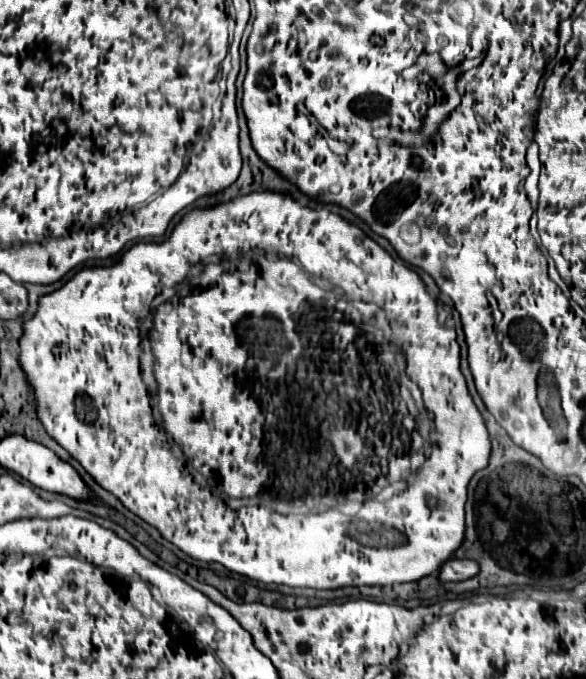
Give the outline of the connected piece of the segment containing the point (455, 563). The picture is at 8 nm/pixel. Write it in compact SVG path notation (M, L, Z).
M453 558L451 562L447 562L447 566L443 566L443 572L439 574L439 580L443 580L443 582L461 582L461 580L469 580L477 574L479 574L479 562Z

